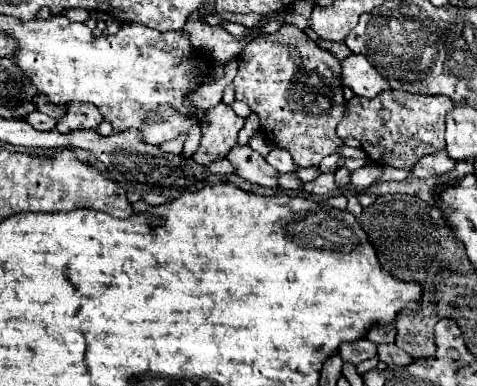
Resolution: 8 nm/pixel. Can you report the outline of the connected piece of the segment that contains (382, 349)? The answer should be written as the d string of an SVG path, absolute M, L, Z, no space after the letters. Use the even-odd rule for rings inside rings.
M378 345L378 357L392 369L392 367L404 367L412 363L414 359L404 353L404 349L398 349L396 345Z

